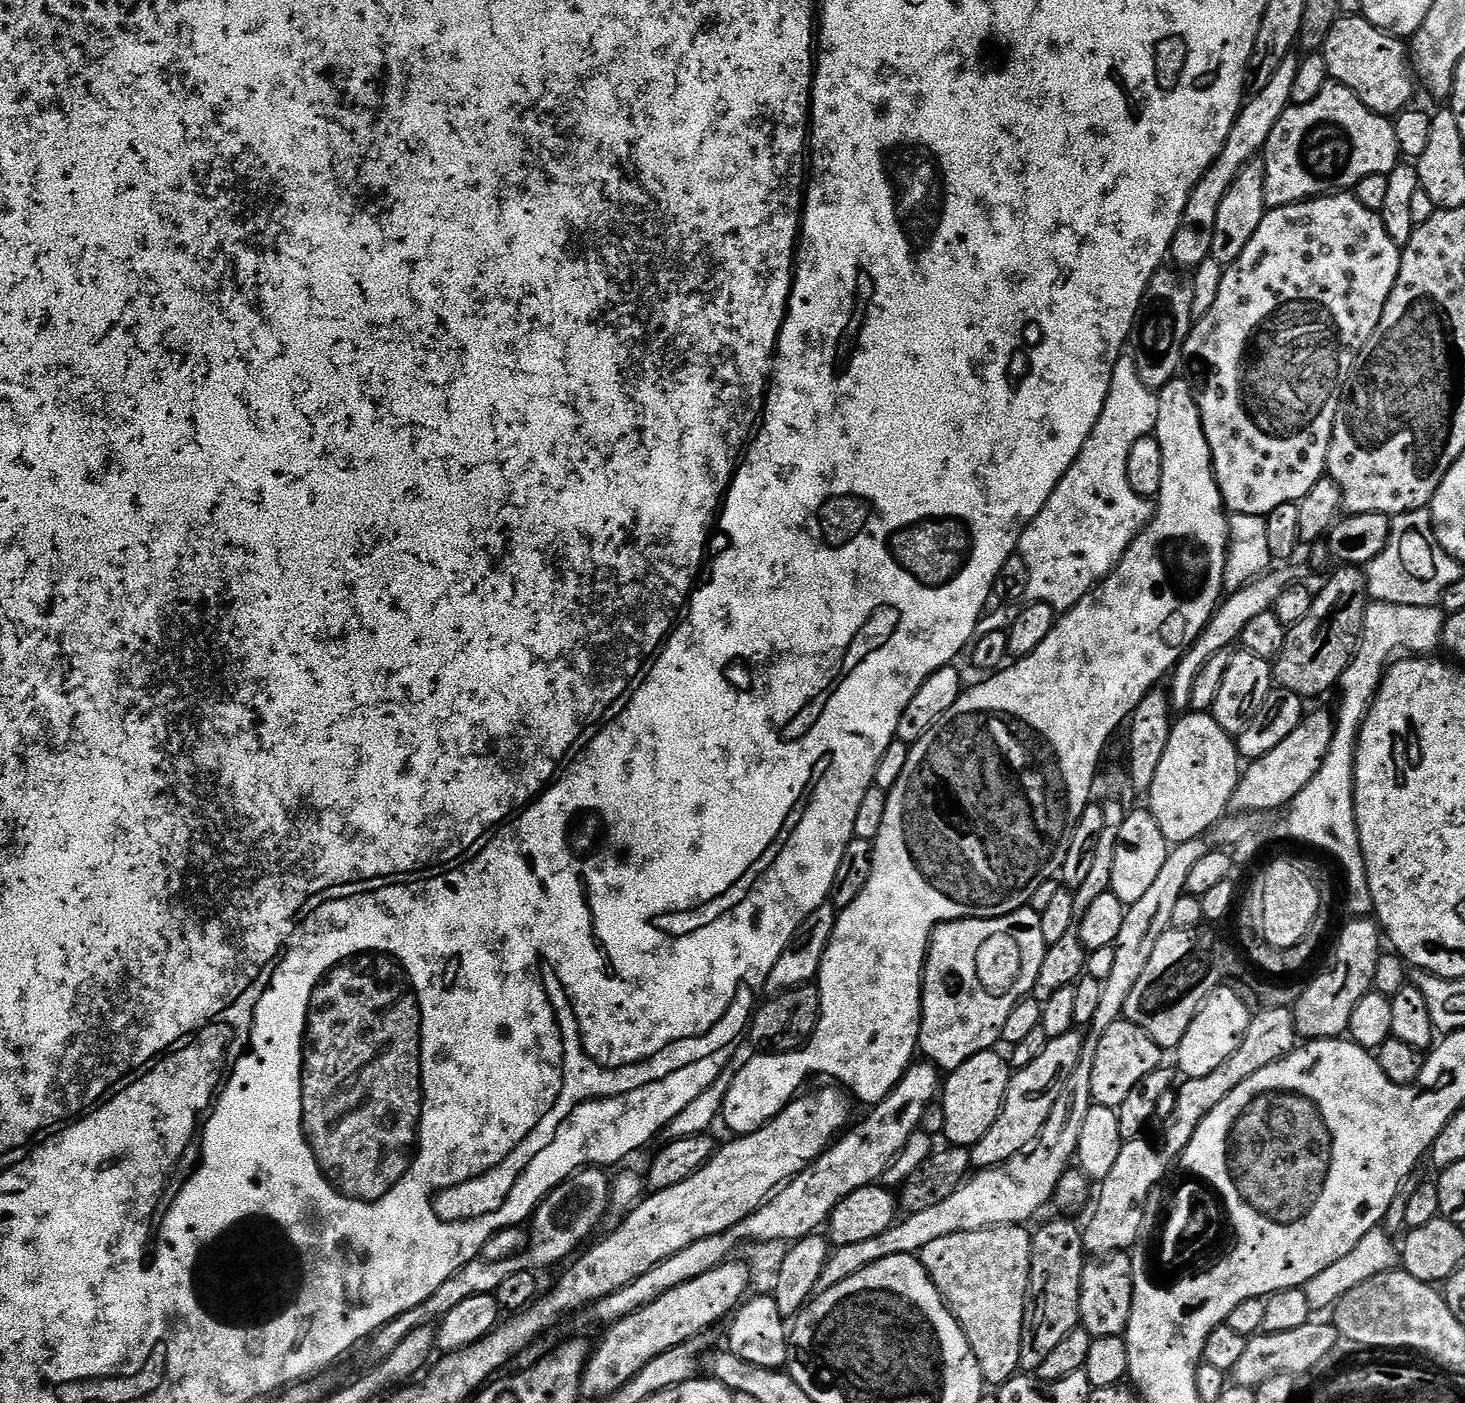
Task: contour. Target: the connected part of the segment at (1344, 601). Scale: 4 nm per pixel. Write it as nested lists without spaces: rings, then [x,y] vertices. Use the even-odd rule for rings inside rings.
[[[1340,566],[1337,567],[1337,572],[1329,578],[1328,581],[1324,584],[1324,589],[1321,592],[1317,591],[1312,598],[1312,605],[1310,606],[1310,614],[1306,614],[1306,618],[1302,618],[1302,622],[1291,625],[1285,631],[1284,641],[1282,642],[1282,648],[1278,655],[1275,658],[1274,663],[1272,664],[1272,678],[1275,684],[1275,687],[1285,688],[1286,690],[1294,690],[1294,694],[1305,698],[1311,698],[1311,696],[1320,696],[1323,692],[1328,692],[1337,687],[1340,682],[1340,675],[1346,670],[1348,663],[1352,661],[1352,655],[1356,653],[1356,644],[1360,640],[1360,631],[1362,630],[1362,622],[1364,621],[1364,612],[1368,609],[1370,603],[1370,597],[1368,595],[1368,582],[1365,576],[1365,573],[1361,571],[1359,567],[1356,566]]]

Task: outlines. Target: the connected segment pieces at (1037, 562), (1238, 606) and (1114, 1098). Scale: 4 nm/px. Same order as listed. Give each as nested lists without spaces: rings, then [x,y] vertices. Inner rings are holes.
[[[1121,354],[1110,378],[1110,390],[1102,406],[1102,414],[1090,430],[1090,438],[1082,446],[1078,458],[1056,483],[1054,494],[1042,506],[1038,518],[1020,536],[1018,554],[1030,570],[1028,596],[1037,604],[1049,604],[1058,614],[1069,612],[1087,592],[1111,574],[1116,563],[1124,557],[1136,535],[1146,527],[1154,515],[1149,497],[1134,494],[1130,482],[1126,482],[1126,461],[1130,459],[1130,446],[1138,438],[1153,435],[1158,422],[1157,393],[1138,378],[1138,366],[1130,354]]]
[[[1288,566],[1281,568],[1284,568],[1281,572],[1276,572],[1277,570],[1265,572],[1256,580],[1251,580],[1246,586],[1242,586],[1236,592],[1225,595],[1221,599],[1220,607],[1216,609],[1215,614],[1210,618],[1210,622],[1202,630],[1202,634],[1192,643],[1192,647],[1185,651],[1170,673],[1170,681],[1172,680],[1170,699],[1173,709],[1184,710],[1188,708],[1190,693],[1202,666],[1206,666],[1206,662],[1210,662],[1210,658],[1214,658],[1214,654],[1225,651],[1229,647],[1227,644],[1235,645],[1239,641],[1242,630],[1246,628],[1246,622],[1250,622],[1250,618],[1256,618],[1258,614],[1275,609],[1278,594],[1282,594],[1282,590],[1286,590],[1294,583],[1294,576],[1292,576]]]
[[[1123,1018],[1114,1022],[1114,1026],[1110,1026],[1110,1030],[1106,1030],[1106,1034],[1102,1034],[1102,1038],[1098,1042],[1098,1054],[1094,1054],[1093,1101],[1107,1108],[1119,1108],[1122,1102],[1126,1102],[1126,1094],[1130,1094],[1130,1090],[1134,1090],[1134,1086],[1138,1086],[1138,1082],[1142,1082],[1142,1078],[1146,1078],[1146,1074],[1161,1067],[1160,1056],[1162,1056],[1162,1049],[1152,1041],[1150,1034],[1146,1034],[1146,1030],[1134,1026]]]

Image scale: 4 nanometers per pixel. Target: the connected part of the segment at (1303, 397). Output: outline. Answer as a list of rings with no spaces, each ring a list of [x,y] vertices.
[[[1333,194],[1267,209],[1258,230],[1254,230],[1254,238],[1246,242],[1246,250],[1242,250],[1233,264],[1225,267],[1222,286],[1218,286],[1218,298],[1214,298],[1214,306],[1210,306],[1210,310],[1206,310],[1206,314],[1193,323],[1192,332],[1186,338],[1184,364],[1186,372],[1188,368],[1186,376],[1191,383],[1192,393],[1196,395],[1198,402],[1202,430],[1206,434],[1206,442],[1210,442],[1212,469],[1216,475],[1218,490],[1229,513],[1254,514],[1267,518],[1271,512],[1278,510],[1278,506],[1294,504],[1306,498],[1310,490],[1325,479],[1330,438],[1344,382],[1352,373],[1357,354],[1362,346],[1366,346],[1370,334],[1374,334],[1382,318],[1382,310],[1398,278],[1401,251],[1401,245],[1393,242],[1390,234],[1386,234],[1386,226],[1378,212],[1366,210],[1366,206],[1358,202],[1355,194]]]

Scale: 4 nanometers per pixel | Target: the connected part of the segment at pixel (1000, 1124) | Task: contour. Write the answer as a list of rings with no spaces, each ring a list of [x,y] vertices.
[[[1073,1030],[1049,1040],[1042,1054],[1038,1054],[1038,1058],[1030,1062],[1030,1066],[1013,1071],[1004,1105],[994,1126],[990,1126],[988,1133],[970,1149],[973,1169],[996,1168],[1014,1158],[1014,1154],[1018,1154],[1022,1146],[1035,1142],[1046,1118],[1050,1118],[1050,1110],[1054,1110],[1054,1102],[1058,1102],[1058,1094],[1062,1094],[1066,1078],[1070,1078],[1070,1074],[1074,1074],[1078,1066],[1078,1058],[1084,1049],[1084,1036],[1078,1032]]]

